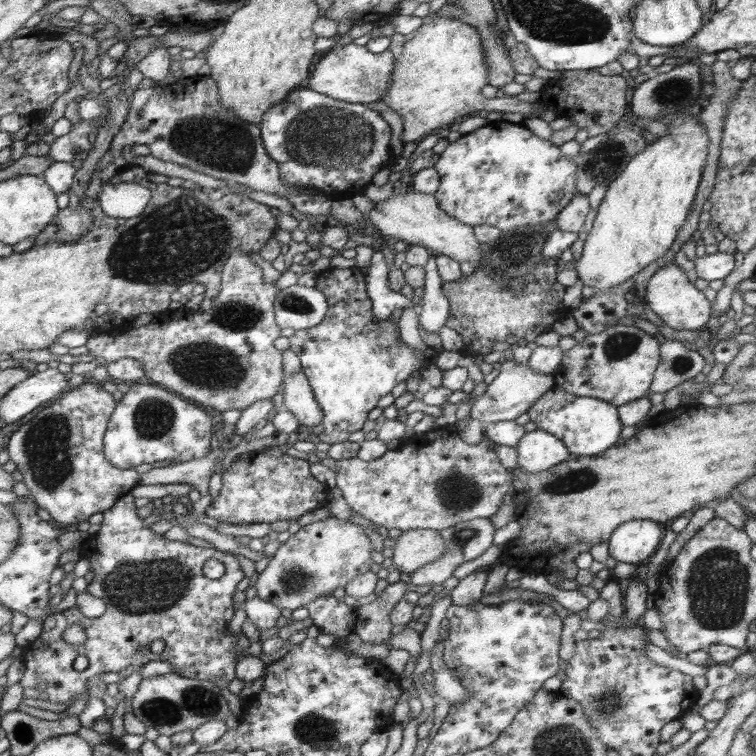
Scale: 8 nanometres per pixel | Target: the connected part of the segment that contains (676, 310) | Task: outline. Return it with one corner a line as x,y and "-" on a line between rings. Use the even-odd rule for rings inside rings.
676,263
658,266
658,270
646,285
645,308
658,314
666,322
666,326
674,330
698,330
707,326
712,314
710,303
694,284
688,282
688,278
684,276
684,272
676,266

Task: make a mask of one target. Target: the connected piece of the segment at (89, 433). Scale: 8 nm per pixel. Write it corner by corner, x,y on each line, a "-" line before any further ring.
95,381
84,382
80,387
66,390
57,400
48,408
40,410
27,425
20,426
8,440
5,450
8,451
10,460
16,464
18,472
24,476
22,482
30,490
32,499
50,513
52,523
58,523
58,527
65,528
70,523
88,521
92,515
115,507
119,499
130,495
139,484
141,474
134,469
116,468
104,454
104,432
106,424
110,424
110,414
113,414
116,404
110,392
96,386

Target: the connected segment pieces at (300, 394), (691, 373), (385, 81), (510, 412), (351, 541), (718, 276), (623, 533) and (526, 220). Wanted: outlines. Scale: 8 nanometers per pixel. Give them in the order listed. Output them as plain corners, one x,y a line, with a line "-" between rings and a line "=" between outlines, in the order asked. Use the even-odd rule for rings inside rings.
302,373
285,376
283,409
287,409
298,421
303,431
319,430
324,421
324,414
321,405
314,397
312,388
309,386
307,377
=
666,339
661,344
661,363
656,371
656,378
652,383
652,391
654,393
666,393
678,384
686,380
699,379
702,377
704,366
706,366
704,356
698,353
698,350
686,348
684,343
678,339
=
353,43
336,45
319,59
307,87
336,100
367,105
369,102
385,98
391,86
395,64
396,53
389,50
378,54
365,46
=
503,359
501,370
489,378
486,392
473,404
470,417
478,419
483,425
514,421
523,413
530,411
530,408
533,408
536,402
554,387
555,379
552,375
539,374
531,370
528,364
517,364
=
328,517
320,522
308,523
282,543
271,556
267,567
254,582
257,597
278,608
296,610
314,602
318,595
333,594
349,580
370,571
370,540
364,526
355,521
342,521
=
717,252
702,257
694,257
691,260
695,266
698,277
708,280
723,280
732,270
736,269
740,263
740,256
737,254
727,254
=
634,520
622,524
608,540
609,555
617,562
645,564
660,546
662,526
654,520
=
504,119
496,120
492,123
484,125
472,131
471,133
462,134
462,136
455,142
451,142
444,152
440,154
438,162
433,166
434,169
441,176
441,184
434,194
440,201
440,205
450,216
454,219
462,221
462,223
470,225
472,228
476,226
481,226
481,224
488,224
498,227
504,234
508,232
534,229
534,230
544,230
544,228
530,228
530,226
536,226
536,224
546,224
548,220
554,220
556,216
560,216
562,210
565,210
566,205
570,203
570,200
574,199
576,195
576,161
566,158
559,146
552,144
551,140
545,140
534,136
530,130
526,130
524,126
520,126
520,123
506,122
-
554,194
560,194
560,199
556,203
552,203
552,198

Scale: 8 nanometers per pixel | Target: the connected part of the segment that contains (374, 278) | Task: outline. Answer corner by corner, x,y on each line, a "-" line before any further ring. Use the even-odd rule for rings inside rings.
374,251
368,265
368,272
366,272
366,282
368,282
368,296
372,300
372,313
376,315
378,321
386,321
391,318
392,312
398,308
415,310
418,308
416,303
405,297
401,291
390,289
389,271
384,254

